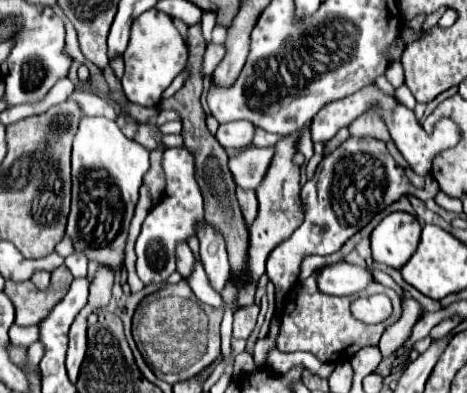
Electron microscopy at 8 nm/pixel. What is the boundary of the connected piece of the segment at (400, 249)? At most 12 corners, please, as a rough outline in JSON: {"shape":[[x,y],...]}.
{"shape":[[391,212],[371,234],[373,260],[403,268],[421,224]]}

